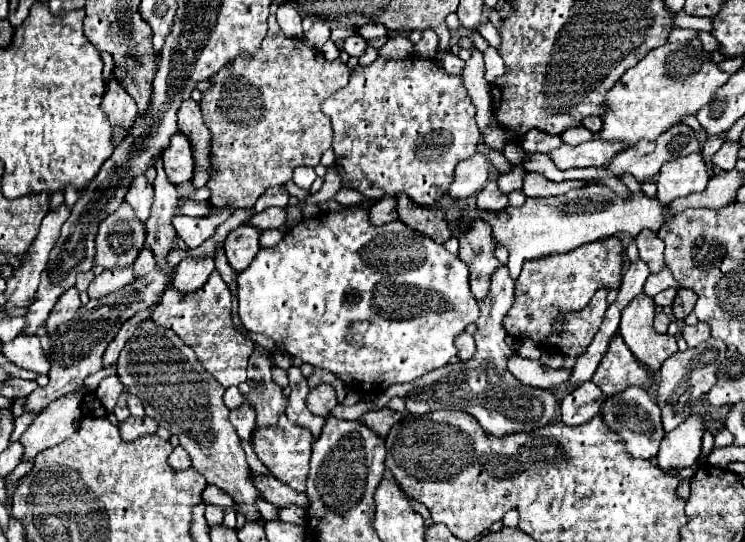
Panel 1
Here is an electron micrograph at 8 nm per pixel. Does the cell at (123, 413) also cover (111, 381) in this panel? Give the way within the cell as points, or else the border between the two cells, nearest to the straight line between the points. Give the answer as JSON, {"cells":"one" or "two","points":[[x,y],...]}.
{"cells":"two","points":[[113,412],[116,402],[120,397],[120,394],[125,389]]}

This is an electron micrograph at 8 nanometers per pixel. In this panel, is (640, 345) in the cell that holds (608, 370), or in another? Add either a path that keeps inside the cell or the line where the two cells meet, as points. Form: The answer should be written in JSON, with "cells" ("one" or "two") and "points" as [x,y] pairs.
{"cells":"two","points":[[619,333],[622,335],[626,346],[632,351],[632,354],[645,367],[648,367],[657,375]]}

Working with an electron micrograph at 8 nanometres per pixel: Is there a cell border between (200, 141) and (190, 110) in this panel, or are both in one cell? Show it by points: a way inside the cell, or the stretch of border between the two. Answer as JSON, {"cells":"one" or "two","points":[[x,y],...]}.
{"cells":"one","points":[[196,125]]}

